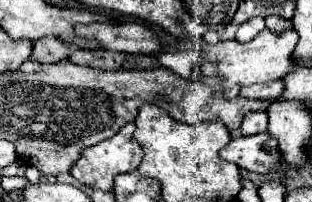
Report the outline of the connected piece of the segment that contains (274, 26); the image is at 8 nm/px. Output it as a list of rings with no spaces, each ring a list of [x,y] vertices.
[[[265,18],[265,22],[267,22],[267,28],[273,32],[273,34],[281,34],[281,32],[285,32],[287,28],[291,28],[291,20],[283,20],[283,18]]]

